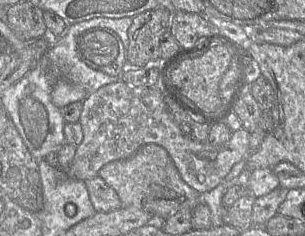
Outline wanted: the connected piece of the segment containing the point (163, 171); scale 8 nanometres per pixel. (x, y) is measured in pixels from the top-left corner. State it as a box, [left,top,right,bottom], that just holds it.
[98,143,200,219]

